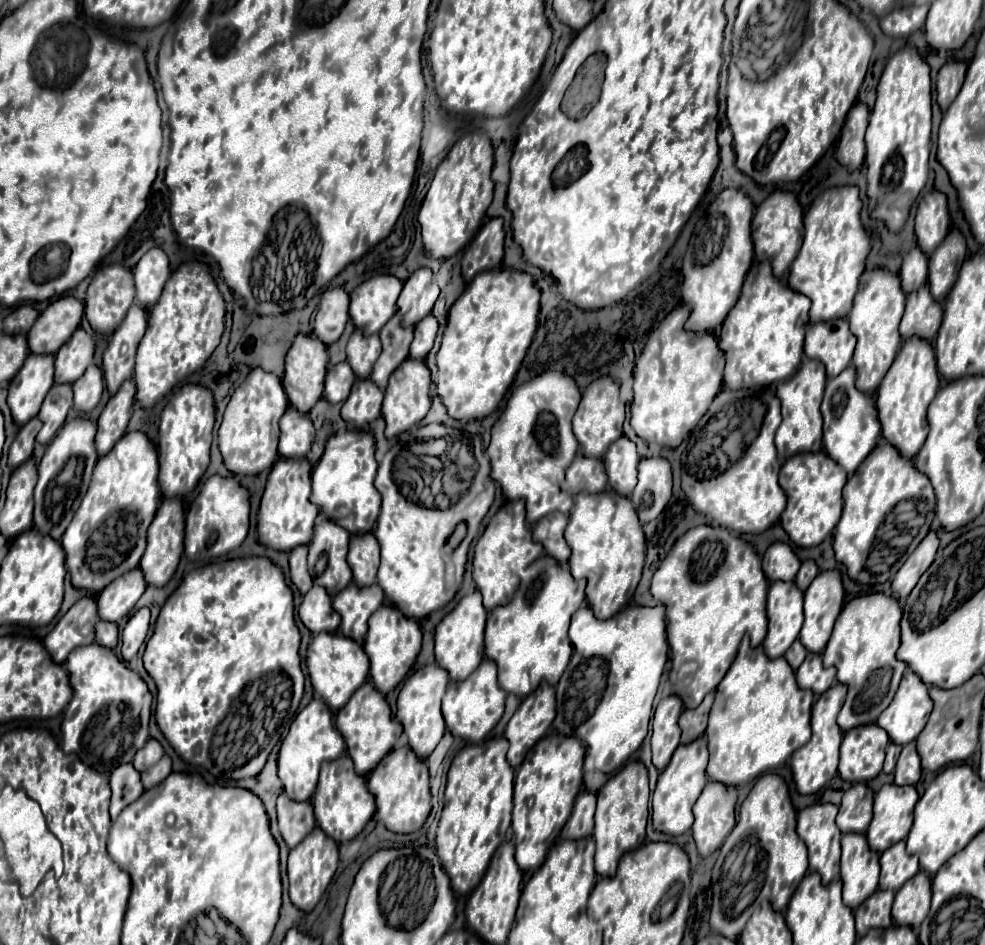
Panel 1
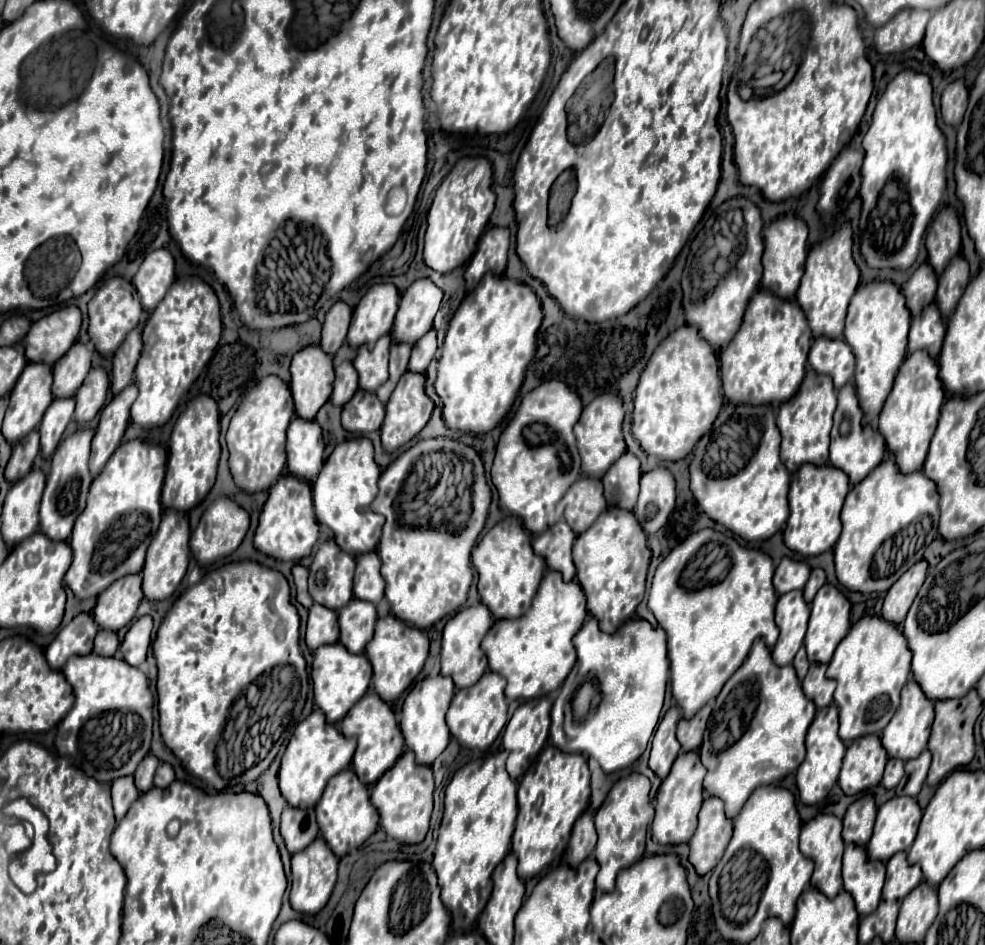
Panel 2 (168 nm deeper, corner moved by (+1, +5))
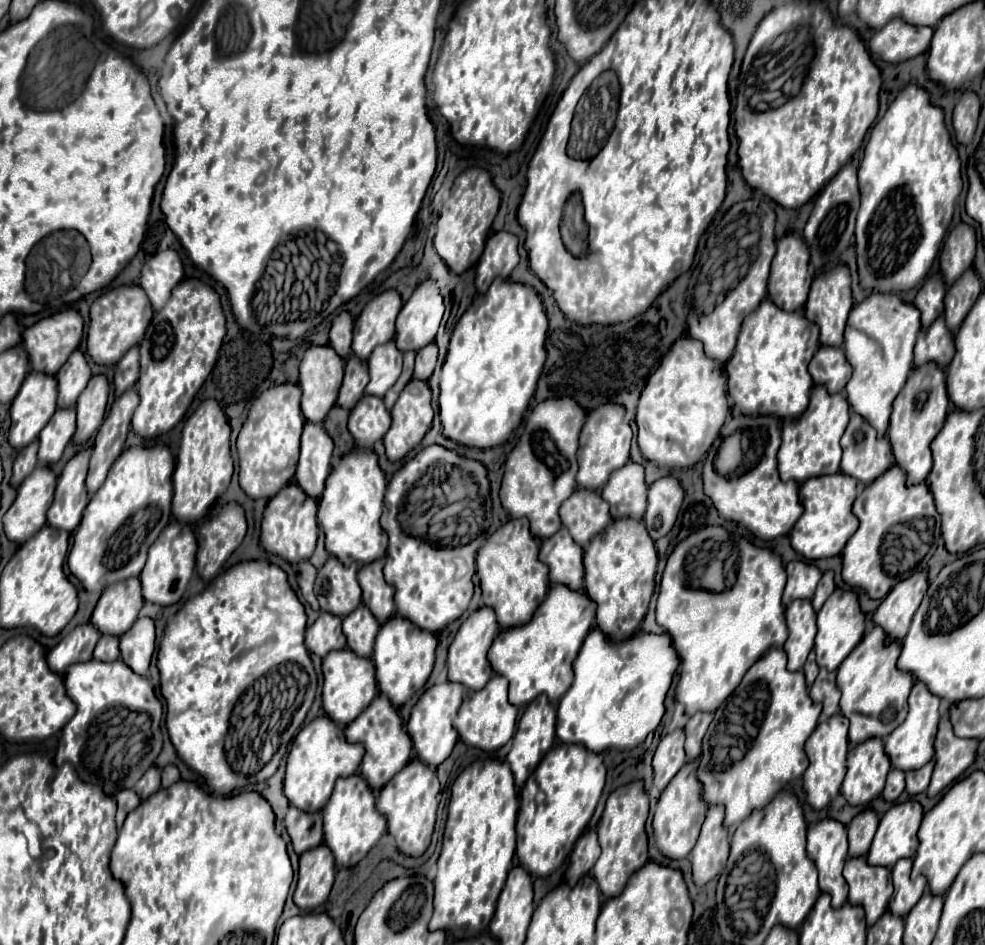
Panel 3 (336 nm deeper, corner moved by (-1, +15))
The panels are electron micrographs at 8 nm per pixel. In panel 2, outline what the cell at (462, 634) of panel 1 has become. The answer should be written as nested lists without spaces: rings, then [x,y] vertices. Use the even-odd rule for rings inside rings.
[[[484,603],[466,607],[446,621],[444,631],[442,631],[442,661],[440,661],[440,665],[442,665],[442,675],[450,675],[458,689],[472,687],[488,671],[488,659],[486,659],[484,651],[480,649],[480,643],[482,643],[484,635],[488,633],[492,621],[494,619]]]

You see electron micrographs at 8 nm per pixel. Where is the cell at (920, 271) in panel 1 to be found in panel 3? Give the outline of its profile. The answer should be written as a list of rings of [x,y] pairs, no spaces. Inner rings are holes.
[[[940,275],[930,277],[920,287],[920,291],[914,299],[914,305],[922,313],[922,327],[924,329],[928,329],[928,325],[932,325],[932,321],[936,321],[936,317],[940,317],[944,313],[944,295],[946,295],[946,285]]]

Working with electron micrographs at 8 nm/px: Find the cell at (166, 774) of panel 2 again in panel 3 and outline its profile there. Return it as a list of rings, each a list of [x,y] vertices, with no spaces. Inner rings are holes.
[[[168,765],[164,771],[162,771],[162,787],[168,789],[170,785],[174,785],[176,781],[180,781],[180,773],[174,765]]]

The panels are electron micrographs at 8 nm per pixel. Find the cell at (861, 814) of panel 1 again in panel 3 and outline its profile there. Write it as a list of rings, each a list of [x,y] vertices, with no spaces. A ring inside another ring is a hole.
[[[868,809],[854,817],[854,821],[848,825],[848,841],[850,841],[850,857],[866,857],[874,833],[878,829],[878,815]]]

